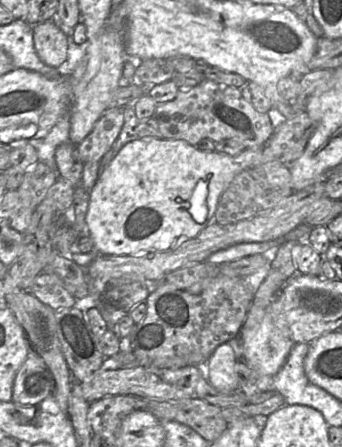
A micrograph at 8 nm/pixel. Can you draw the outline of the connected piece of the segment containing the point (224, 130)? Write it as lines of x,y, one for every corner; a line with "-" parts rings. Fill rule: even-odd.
207,79
189,89
179,88
172,100
157,103
153,116
162,138
184,140
191,145
209,138
215,143
223,139
236,139
246,148
263,147
275,130
267,112
257,111
243,97
240,88

